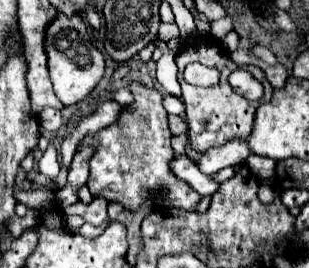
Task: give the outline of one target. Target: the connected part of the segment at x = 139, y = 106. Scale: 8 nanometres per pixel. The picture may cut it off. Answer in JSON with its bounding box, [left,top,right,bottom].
[79,81,201,211]

